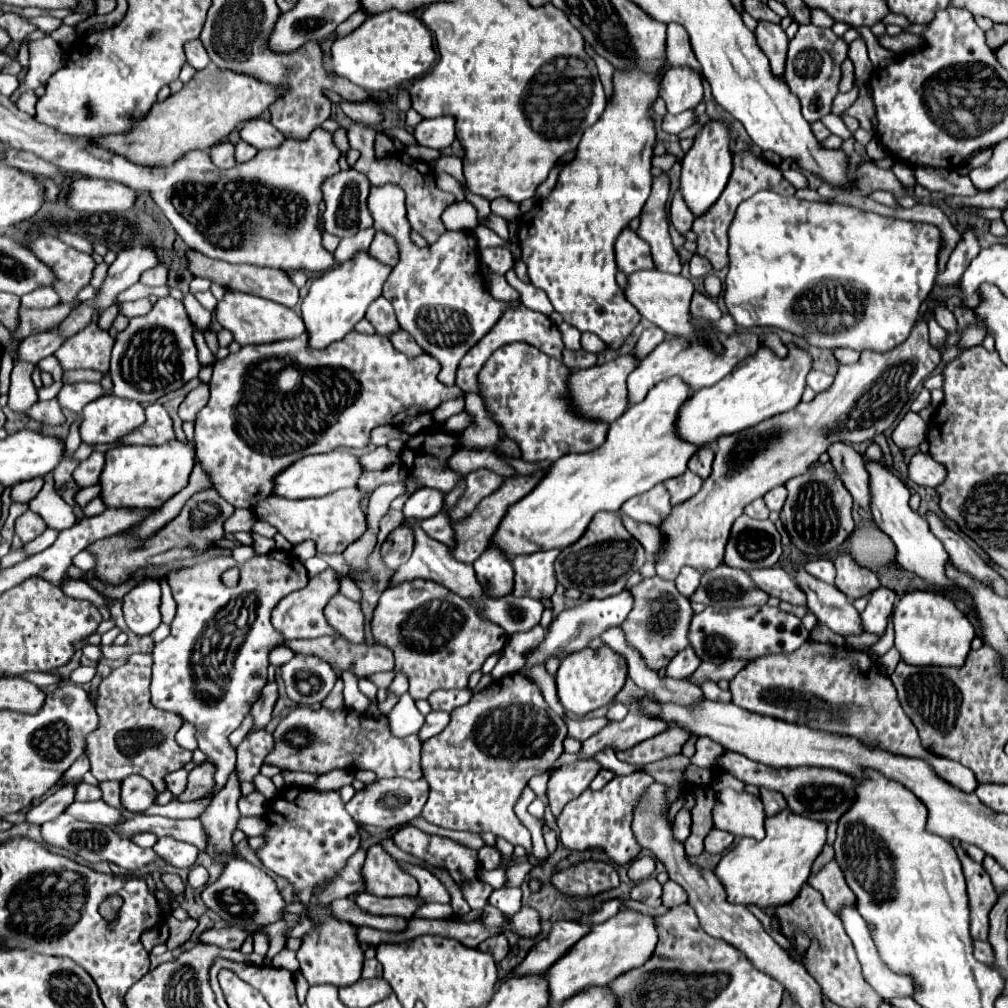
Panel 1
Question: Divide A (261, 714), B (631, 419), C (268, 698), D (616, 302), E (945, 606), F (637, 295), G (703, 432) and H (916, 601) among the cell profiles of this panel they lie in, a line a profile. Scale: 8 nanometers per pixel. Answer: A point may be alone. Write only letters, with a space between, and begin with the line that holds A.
A C
B
D
E H
F
G

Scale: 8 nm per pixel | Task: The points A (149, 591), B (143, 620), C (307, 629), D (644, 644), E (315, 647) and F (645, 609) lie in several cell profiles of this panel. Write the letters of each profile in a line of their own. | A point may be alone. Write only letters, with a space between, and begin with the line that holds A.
A B
C
D F
E

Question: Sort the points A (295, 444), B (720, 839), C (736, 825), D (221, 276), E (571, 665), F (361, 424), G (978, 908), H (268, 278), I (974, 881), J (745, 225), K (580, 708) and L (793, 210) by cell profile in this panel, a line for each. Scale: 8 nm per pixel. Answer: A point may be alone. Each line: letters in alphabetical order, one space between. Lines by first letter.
A F
B
C
D H
E K
G I
J L

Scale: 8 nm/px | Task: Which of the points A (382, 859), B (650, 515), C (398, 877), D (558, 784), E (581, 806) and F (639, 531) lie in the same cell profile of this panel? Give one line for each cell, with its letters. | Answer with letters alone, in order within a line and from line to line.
A C
B
D
E
F

